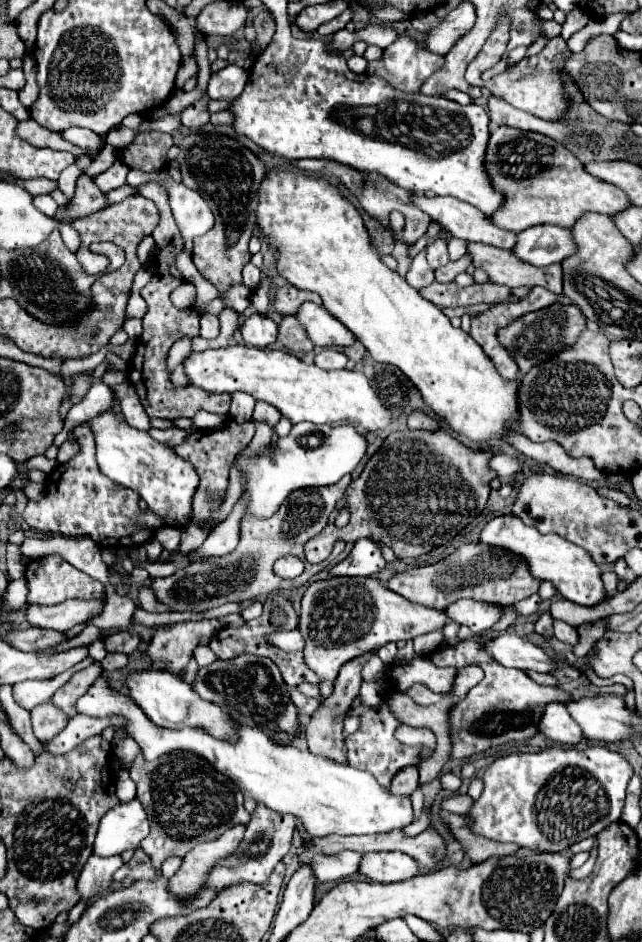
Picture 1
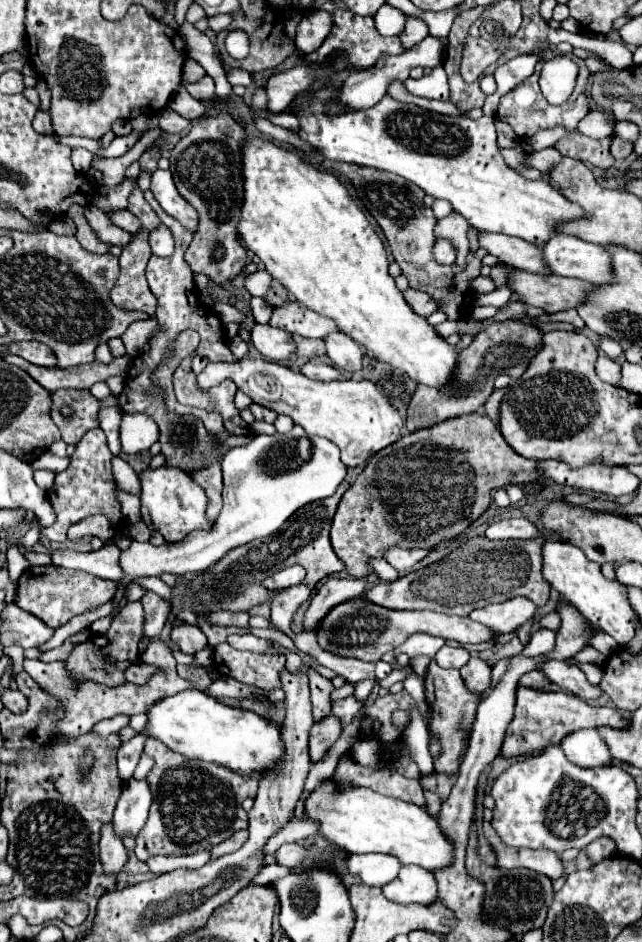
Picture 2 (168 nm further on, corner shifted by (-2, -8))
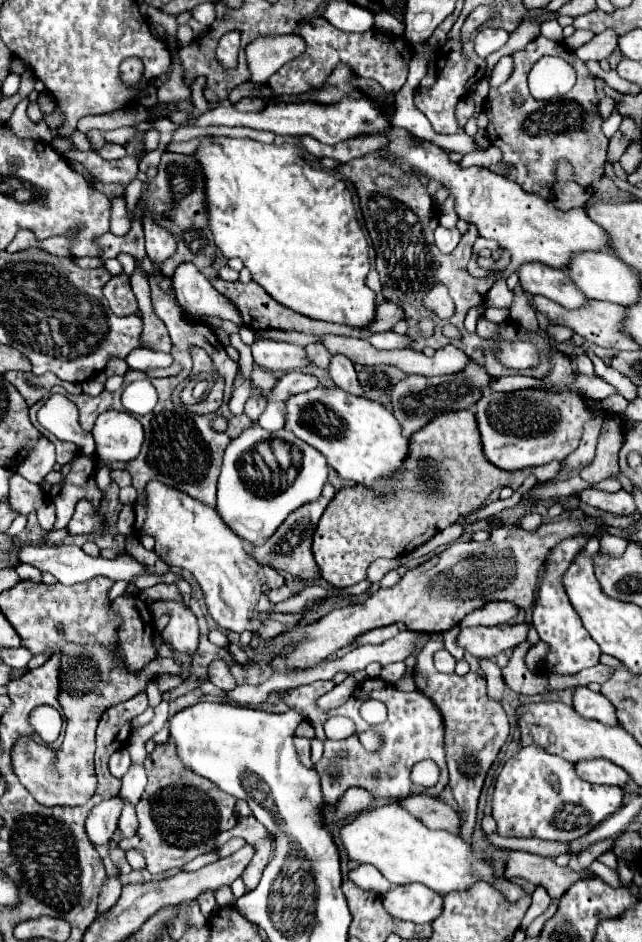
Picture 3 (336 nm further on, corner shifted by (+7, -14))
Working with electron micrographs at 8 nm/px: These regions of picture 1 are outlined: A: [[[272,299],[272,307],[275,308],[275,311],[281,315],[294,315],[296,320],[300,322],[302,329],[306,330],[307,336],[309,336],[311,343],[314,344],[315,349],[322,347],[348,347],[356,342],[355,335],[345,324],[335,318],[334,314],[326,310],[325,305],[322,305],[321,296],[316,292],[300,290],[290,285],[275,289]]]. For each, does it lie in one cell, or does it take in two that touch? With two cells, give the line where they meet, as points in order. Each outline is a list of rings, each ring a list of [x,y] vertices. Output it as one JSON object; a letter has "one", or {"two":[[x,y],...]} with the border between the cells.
{"A":{"two":[[321,305],[305,300],[297,307],[294,315]]}}

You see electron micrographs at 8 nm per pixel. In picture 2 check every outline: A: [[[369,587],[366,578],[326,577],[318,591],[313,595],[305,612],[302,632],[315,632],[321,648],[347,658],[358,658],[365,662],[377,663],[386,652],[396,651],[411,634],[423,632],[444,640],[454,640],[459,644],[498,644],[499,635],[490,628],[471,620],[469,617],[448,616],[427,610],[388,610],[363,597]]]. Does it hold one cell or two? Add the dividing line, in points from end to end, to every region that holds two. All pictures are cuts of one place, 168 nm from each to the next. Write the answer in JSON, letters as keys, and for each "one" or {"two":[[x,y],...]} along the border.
{"A":{"two":[[362,596],[339,602],[322,619],[315,630],[316,632]]}}

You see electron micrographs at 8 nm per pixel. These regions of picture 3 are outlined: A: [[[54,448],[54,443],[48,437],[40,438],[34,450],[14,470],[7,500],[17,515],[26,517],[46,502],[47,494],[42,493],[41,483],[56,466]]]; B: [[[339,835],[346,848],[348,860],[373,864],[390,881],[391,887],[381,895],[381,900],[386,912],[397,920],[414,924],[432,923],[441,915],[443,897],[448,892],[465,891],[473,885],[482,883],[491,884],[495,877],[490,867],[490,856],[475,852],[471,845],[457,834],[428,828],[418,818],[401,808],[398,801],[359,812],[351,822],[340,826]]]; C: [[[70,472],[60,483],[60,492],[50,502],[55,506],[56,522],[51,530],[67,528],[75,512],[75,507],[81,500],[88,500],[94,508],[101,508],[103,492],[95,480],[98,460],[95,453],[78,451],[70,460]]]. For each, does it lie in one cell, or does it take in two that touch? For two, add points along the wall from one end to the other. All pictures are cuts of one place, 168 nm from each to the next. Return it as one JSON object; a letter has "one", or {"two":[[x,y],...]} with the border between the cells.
{"A":{"two":[[15,473],[17,472],[31,482],[40,485]]},"B":{"two":[[391,885],[419,882],[437,891],[442,897]]},"C":"one"}

